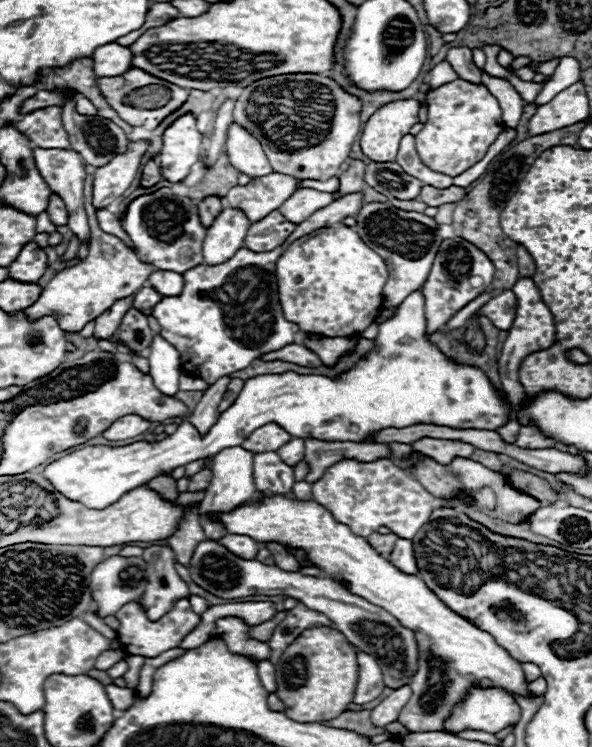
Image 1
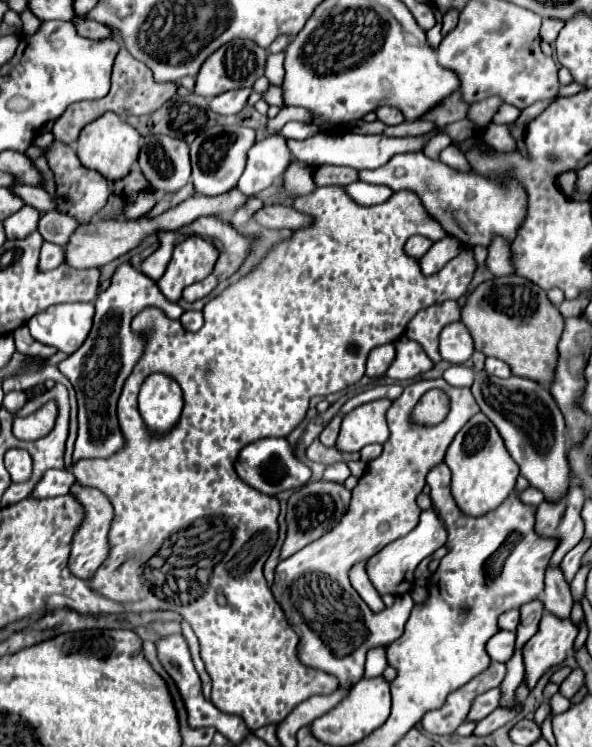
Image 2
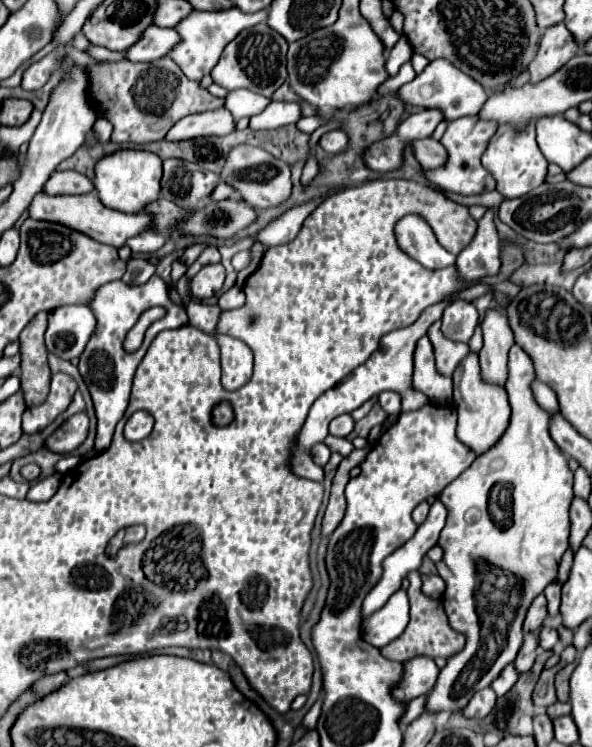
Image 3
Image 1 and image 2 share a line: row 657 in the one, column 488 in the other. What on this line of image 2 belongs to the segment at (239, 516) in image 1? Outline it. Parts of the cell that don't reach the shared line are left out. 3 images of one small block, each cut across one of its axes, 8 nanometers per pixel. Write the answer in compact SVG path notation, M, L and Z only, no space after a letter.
M472 416L454 436L444 462L452 470L452 496L458 508L468 516L482 516L500 506L500 502L514 490L520 474L516 462L510 458L496 426L484 416Z

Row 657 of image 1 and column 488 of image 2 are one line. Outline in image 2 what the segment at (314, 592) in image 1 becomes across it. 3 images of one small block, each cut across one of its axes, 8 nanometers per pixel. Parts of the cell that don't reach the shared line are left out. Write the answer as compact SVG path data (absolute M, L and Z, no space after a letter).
M476 372L472 394L480 410L498 428L510 456L520 466L520 474L538 490L544 492L546 500L560 498L568 488L568 456L566 456L566 436L564 436L564 416L556 406L550 390L528 380L528 378L496 378Z

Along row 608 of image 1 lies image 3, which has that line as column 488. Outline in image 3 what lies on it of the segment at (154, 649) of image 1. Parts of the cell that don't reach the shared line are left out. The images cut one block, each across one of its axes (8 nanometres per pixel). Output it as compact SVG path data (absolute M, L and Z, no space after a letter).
M462 116L458 120L452 120L440 140L448 152L446 164L434 170L423 169L424 178L428 182L442 186L444 190L458 192L458 194L484 194L484 192L496 190L494 176L480 162L480 156L486 150L490 138L496 134L496 130L498 130L498 122L480 120L478 116Z

